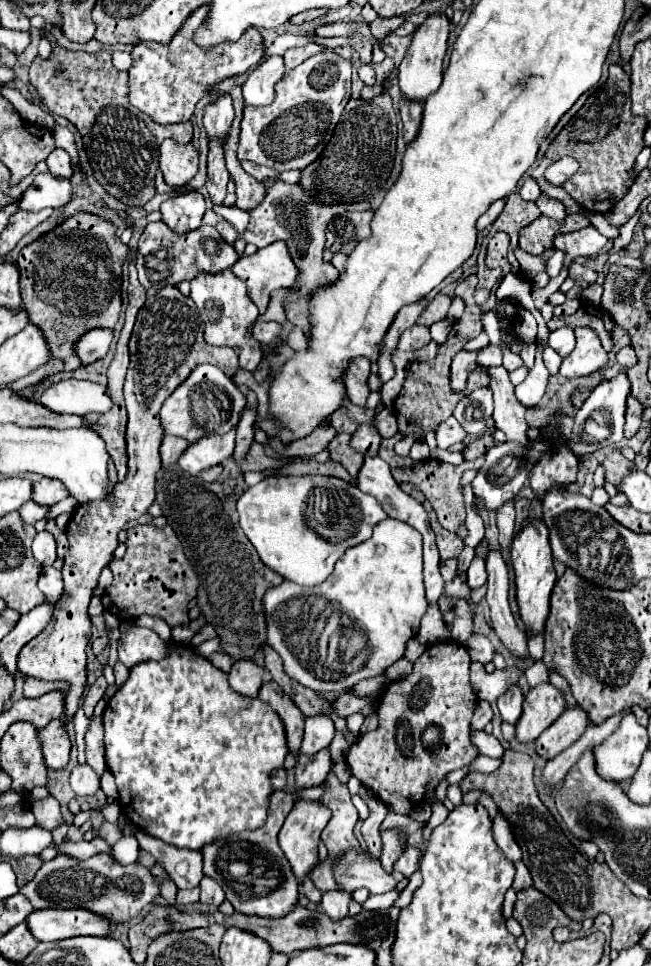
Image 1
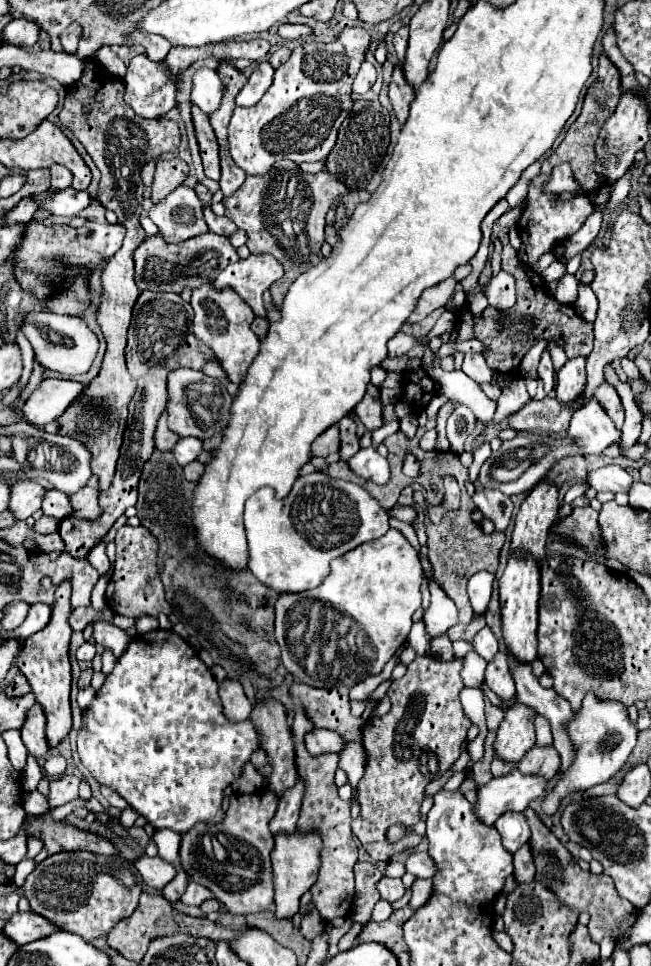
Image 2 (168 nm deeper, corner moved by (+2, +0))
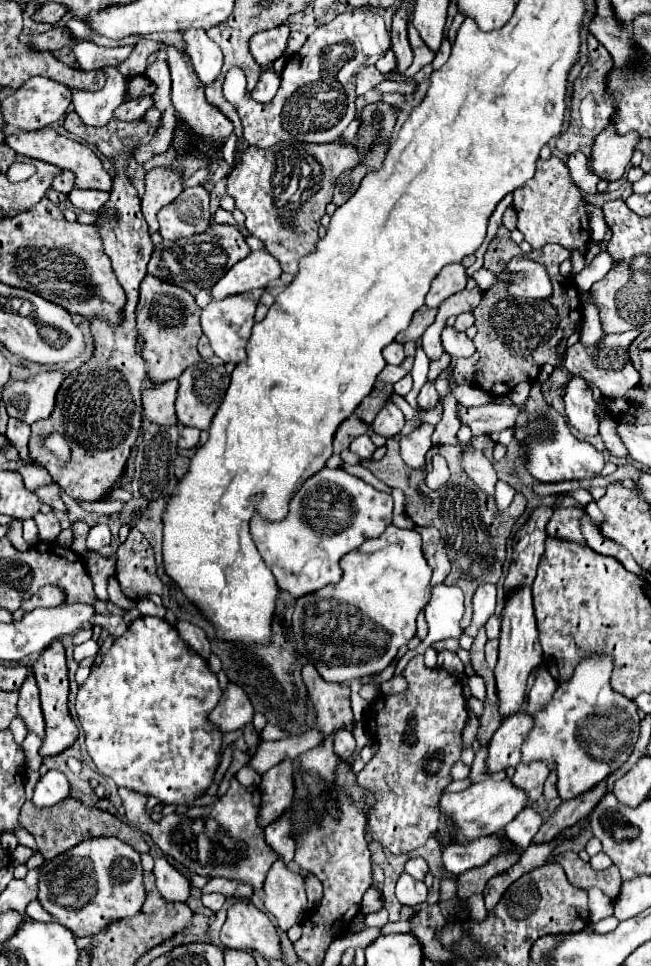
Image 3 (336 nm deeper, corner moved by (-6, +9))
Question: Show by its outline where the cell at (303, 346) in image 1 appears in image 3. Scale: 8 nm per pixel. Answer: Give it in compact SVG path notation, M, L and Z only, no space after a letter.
M256 289L250 293L238 293L234 297L226 297L222 301L212 299L202 309L202 331L208 337L212 351L224 363L238 365L238 363L246 361L246 343L248 343L250 331L254 327L254 313L256 313L256 305L258 305L262 293L264 293L264 289Z

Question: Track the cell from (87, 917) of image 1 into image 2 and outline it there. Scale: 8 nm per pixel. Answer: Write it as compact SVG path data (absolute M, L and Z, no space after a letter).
M34 912L12 914L12 918L2 928L2 934L12 942L16 942L18 946L34 942L38 938L46 938L52 932L58 932L58 928L50 926L46 918L38 918L38 914Z

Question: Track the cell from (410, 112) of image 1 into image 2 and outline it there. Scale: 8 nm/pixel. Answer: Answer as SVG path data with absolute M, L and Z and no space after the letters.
M396 64L394 72L392 72L392 82L390 82L390 102L394 106L394 112L400 120L400 124L406 122L412 100L414 100L414 88L406 82L402 66Z

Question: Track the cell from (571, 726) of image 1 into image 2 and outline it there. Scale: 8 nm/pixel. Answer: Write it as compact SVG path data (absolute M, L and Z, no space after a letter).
M554 746L548 748L532 748L520 762L518 762L518 770L522 774L530 774L530 776L542 776L546 780L552 780L558 770L560 770L560 758Z

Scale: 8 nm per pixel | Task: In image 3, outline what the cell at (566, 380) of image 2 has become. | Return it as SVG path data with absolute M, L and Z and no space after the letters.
M572 375L566 385L564 403L566 403L568 421L572 427L576 427L584 435L598 433L598 419L594 417L596 403L592 399L592 389L588 381L582 381L582 377Z

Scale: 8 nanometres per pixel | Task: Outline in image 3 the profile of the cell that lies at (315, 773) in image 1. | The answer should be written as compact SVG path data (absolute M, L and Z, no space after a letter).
M286 813L278 817L278 821L272 821L266 825L266 843L282 857L286 863L294 859L294 839L290 837L290 821L286 821Z

